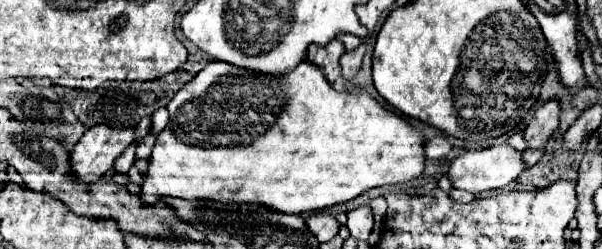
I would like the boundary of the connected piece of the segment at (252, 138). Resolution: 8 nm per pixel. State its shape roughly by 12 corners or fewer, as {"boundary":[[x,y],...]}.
{"boundary":[[211,61],[141,187],[321,211],[425,169],[363,87]]}

